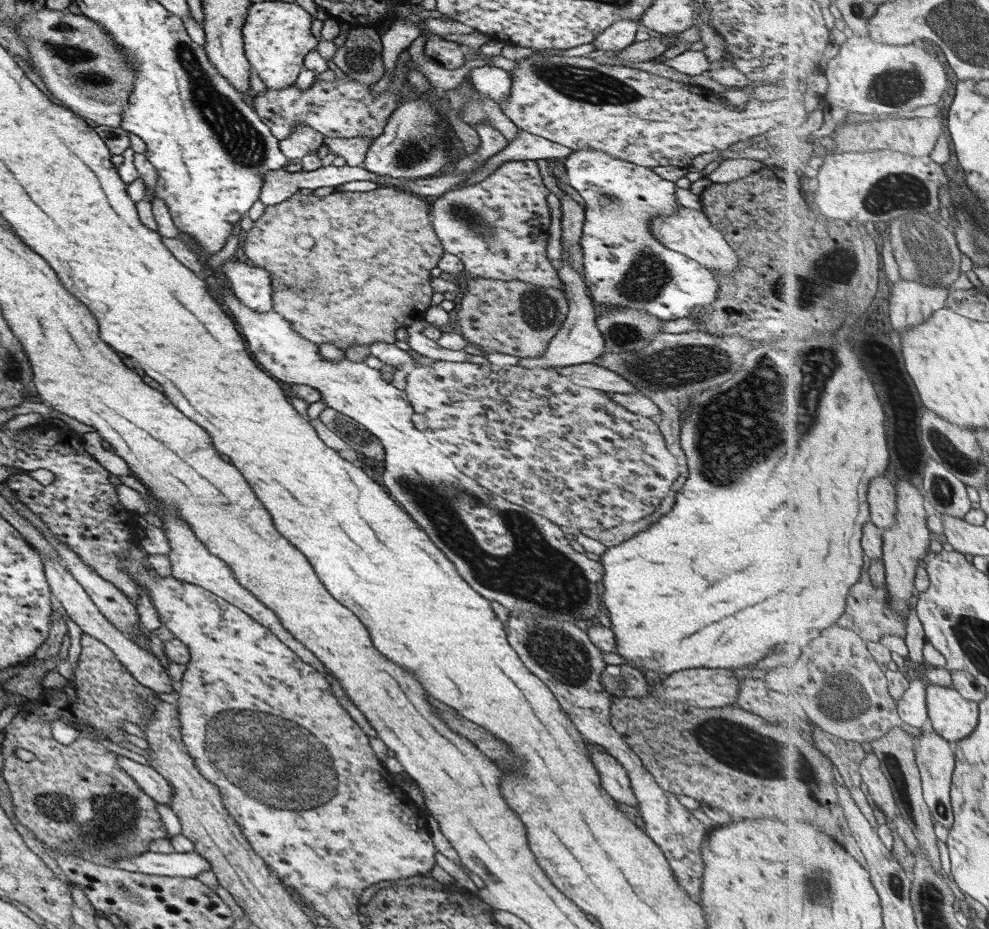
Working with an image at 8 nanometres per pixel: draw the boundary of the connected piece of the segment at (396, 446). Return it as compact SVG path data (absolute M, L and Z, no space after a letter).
M229 286L224 287L219 294L223 294L225 306L229 308L227 315L240 326L239 332L245 338L247 350L269 376L291 385L302 384L318 390L327 407L357 421L377 438L384 448L382 460L385 463L380 475L383 478L381 484L387 488L390 498L421 527L427 538L453 563L460 577L477 594L488 601L498 602L503 608L516 614L528 612L544 620L554 618L571 623L587 618L597 620L596 614L603 611L597 596L597 582L602 579L603 571L599 561L590 560L583 553L571 549L569 541L563 537L564 533L554 522L492 494L457 470L450 458L445 458L416 429L410 419L411 405L402 390L383 381L378 370L367 367L364 363L349 362L346 359L341 362L323 361L319 357L319 346L293 332L282 316L272 309L256 312L243 306L233 296Z

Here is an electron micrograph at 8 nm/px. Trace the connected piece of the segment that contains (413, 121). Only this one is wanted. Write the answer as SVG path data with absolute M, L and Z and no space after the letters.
M409 100L387 118L382 133L377 135L365 153L361 168L380 177L421 179L447 171L449 158L459 140L445 117L436 114L427 100Z

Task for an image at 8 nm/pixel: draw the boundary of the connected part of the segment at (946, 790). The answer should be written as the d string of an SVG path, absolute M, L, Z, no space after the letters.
M929 727L923 729L918 740L919 746L916 749L916 760L922 775L924 797L932 810L935 824L941 824L951 830L955 822L951 791L956 766L956 754L953 754L952 742L945 740L941 734L937 734Z

